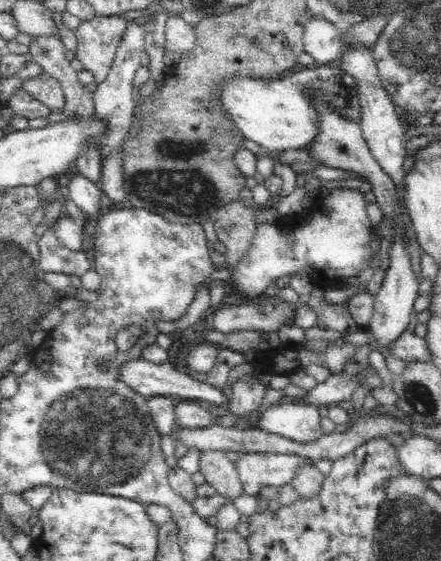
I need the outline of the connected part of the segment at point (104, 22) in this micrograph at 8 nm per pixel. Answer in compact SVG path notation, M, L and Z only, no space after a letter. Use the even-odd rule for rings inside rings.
M95 16L93 20L85 20L80 22L79 26L74 30L78 42L77 56L82 62L85 70L90 70L99 84L104 82L109 69L114 61L114 54L121 37L124 35L128 22L117 16Z

